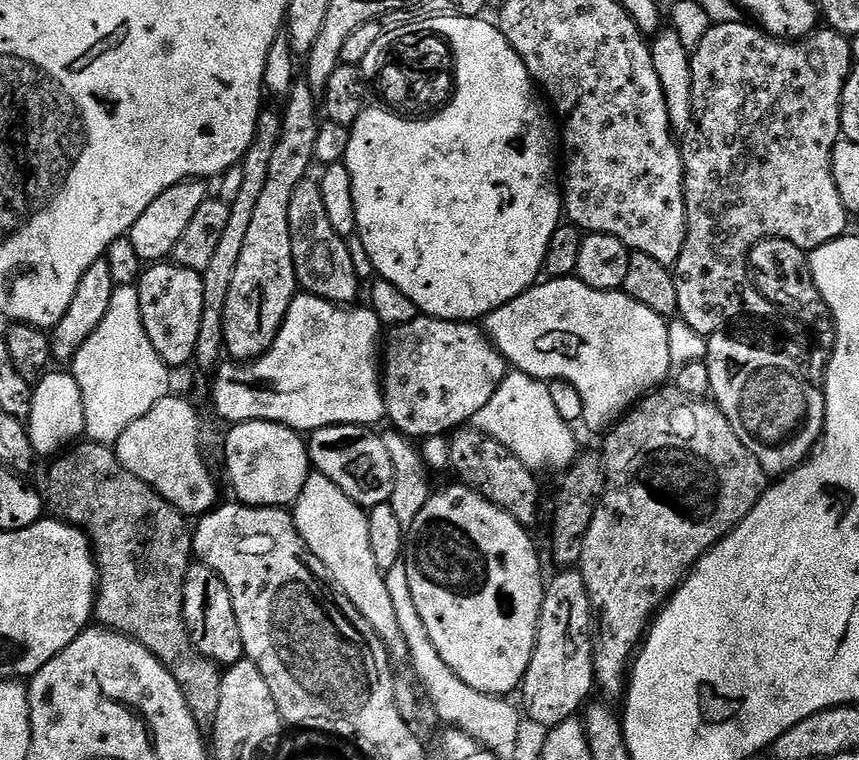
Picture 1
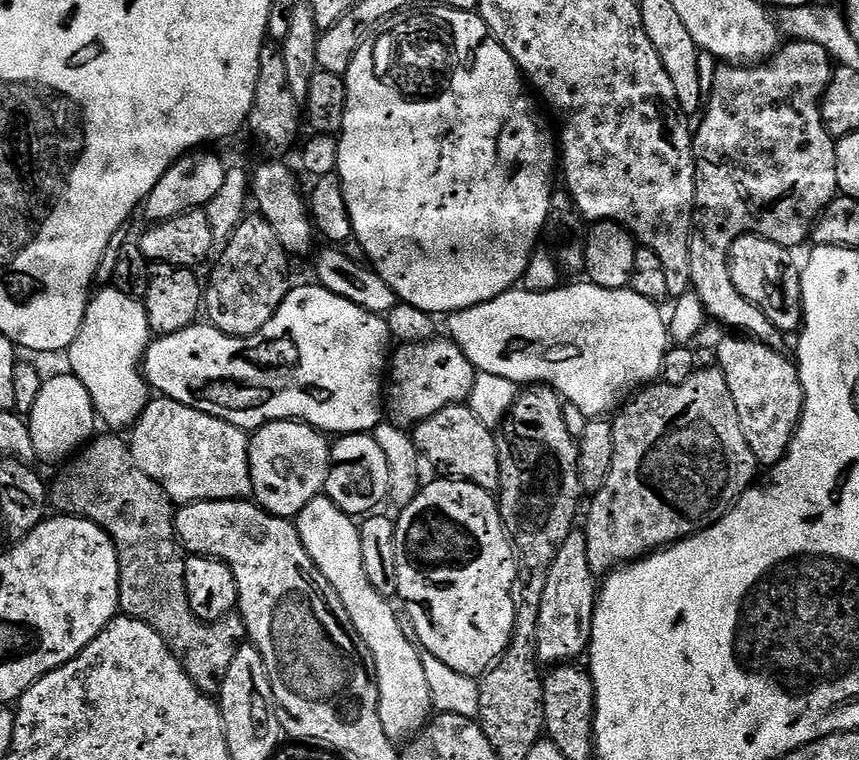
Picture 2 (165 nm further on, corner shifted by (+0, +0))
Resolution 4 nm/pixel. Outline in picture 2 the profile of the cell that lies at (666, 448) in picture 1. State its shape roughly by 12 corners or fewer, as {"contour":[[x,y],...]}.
{"contour":[[701,367],[615,413],[597,578],[714,526],[758,461]]}

